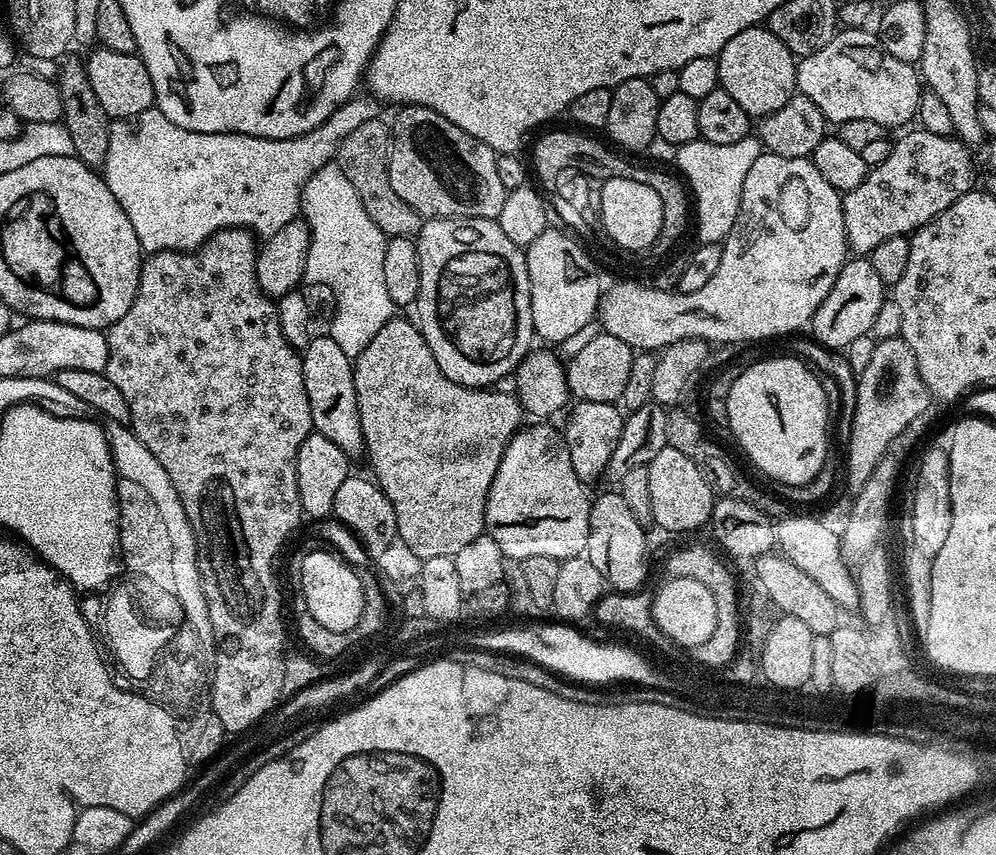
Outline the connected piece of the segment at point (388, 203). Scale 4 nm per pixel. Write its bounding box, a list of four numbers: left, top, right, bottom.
[335,119,425,238]

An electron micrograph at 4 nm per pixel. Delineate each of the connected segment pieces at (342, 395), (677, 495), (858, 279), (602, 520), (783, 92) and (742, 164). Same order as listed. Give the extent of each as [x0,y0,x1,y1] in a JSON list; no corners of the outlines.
[[302,334,364,458],[646,447,714,532],[810,259,886,350],[586,491,648,593],[719,26,797,118],[675,135,762,244]]

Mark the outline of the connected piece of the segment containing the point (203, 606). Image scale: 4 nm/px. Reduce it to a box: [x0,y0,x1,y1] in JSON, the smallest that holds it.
[102,420,210,625]

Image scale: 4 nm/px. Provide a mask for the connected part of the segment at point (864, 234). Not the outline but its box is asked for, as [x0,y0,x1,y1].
[842,130,976,254]

